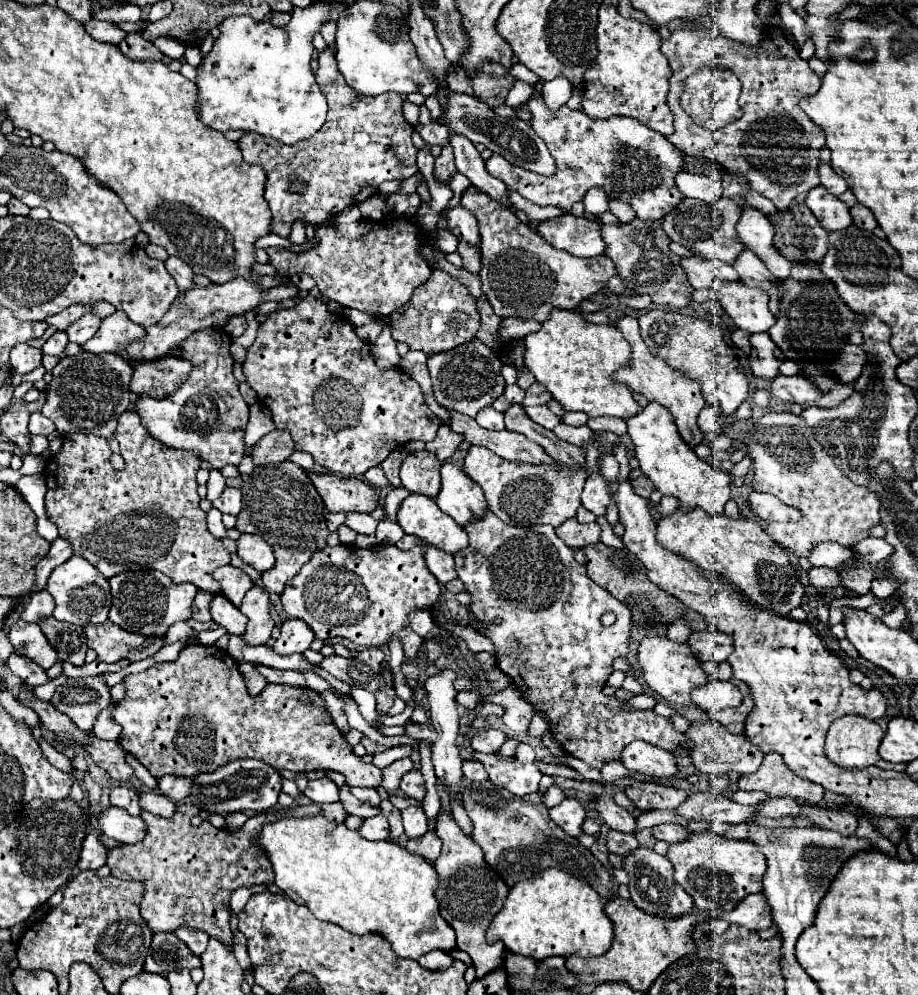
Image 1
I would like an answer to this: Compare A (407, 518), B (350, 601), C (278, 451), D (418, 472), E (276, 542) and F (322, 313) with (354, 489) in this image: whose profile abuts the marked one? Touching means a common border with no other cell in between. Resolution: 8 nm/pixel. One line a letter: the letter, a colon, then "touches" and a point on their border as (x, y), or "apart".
A: apart
B: apart
C: apart
D: apart
E: touches (317, 492)
F: touches (344, 475)

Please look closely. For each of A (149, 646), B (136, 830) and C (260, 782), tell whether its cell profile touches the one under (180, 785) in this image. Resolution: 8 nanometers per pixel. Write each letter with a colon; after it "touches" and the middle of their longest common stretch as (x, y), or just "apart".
A: apart
B: apart
C: touches (191, 787)

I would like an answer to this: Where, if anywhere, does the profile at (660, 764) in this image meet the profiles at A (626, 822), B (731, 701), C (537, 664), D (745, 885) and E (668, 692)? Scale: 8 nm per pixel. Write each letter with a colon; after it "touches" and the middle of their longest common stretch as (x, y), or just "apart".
A: apart
B: apart
C: touches (646, 743)
D: apart
E: apart

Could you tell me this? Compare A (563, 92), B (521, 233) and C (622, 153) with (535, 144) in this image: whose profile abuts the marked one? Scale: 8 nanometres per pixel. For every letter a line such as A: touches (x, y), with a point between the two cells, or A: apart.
A: apart
B: apart
C: touches (527, 169)

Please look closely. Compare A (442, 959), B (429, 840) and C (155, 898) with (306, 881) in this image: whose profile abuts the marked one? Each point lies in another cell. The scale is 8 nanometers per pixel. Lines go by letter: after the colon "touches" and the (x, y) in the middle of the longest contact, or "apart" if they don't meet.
A: touches (433, 949)
B: touches (418, 855)
C: touches (285, 817)

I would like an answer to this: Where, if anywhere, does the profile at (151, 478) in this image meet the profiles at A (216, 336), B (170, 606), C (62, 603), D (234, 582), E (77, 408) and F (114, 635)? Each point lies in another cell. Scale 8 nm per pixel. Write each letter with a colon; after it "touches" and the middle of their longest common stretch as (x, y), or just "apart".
A: touches (159, 441)
B: touches (158, 571)
C: touches (92, 565)
D: touches (215, 577)
E: touches (90, 433)
F: apart

